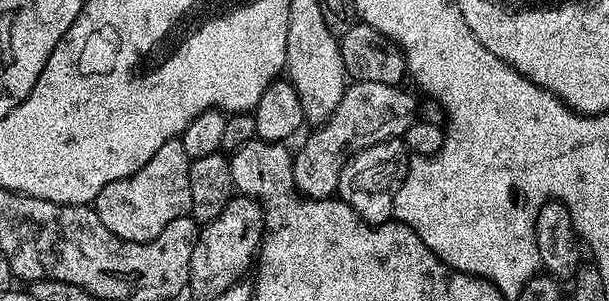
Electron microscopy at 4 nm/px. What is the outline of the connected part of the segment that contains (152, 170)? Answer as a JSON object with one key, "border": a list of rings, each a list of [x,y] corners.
{"border":[[[171,138],[137,172],[101,188],[101,192],[95,198],[93,209],[99,215],[101,224],[109,228],[109,232],[117,235],[122,242],[152,242],[173,220],[184,217],[190,211],[191,197],[189,196],[189,168],[192,159],[188,158],[182,141],[179,138]]]}

